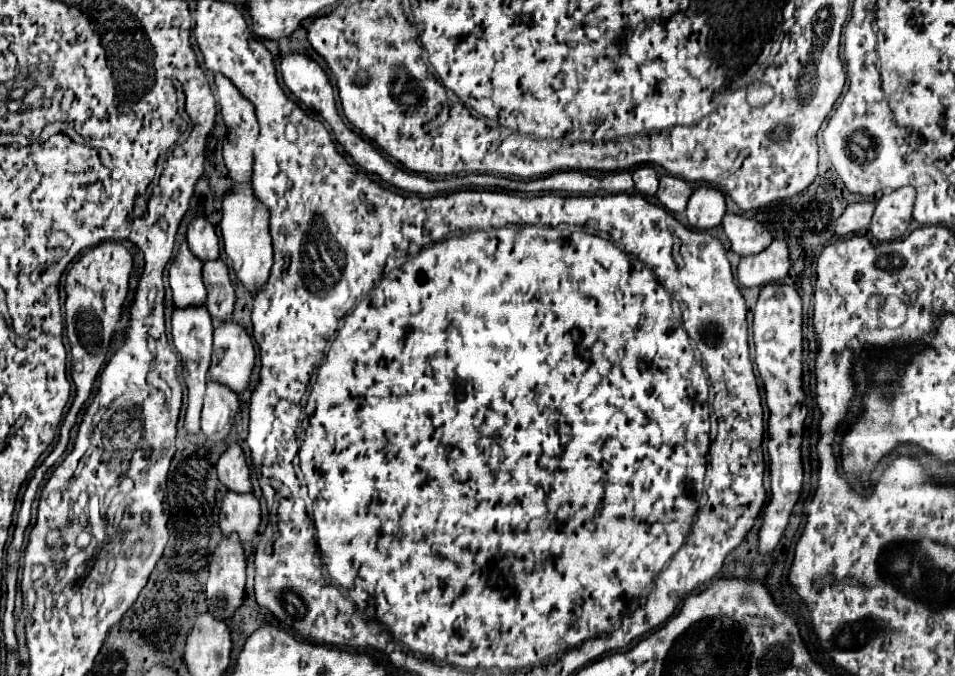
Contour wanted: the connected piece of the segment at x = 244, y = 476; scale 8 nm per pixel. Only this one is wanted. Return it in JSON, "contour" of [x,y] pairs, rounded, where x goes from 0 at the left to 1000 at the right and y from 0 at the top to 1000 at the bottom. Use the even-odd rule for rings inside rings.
{"contour":[[[241,655],[239,664],[232,670],[232,676],[226,685],[228,694],[228,709],[230,714],[245,729],[262,729],[264,717],[262,717],[262,697],[258,688],[258,676],[255,667],[251,664],[251,658]]]}

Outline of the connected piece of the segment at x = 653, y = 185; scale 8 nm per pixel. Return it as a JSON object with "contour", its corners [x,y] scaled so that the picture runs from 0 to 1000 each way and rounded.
{"contour":[[[670,247],[662,253],[662,265],[664,265],[664,277],[668,286],[683,291],[689,283],[689,259],[683,247]]]}

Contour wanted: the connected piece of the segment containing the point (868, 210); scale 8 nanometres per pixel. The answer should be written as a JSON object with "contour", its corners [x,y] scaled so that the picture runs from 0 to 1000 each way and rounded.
{"contour":[[[913,297],[888,303],[886,312],[875,327],[875,348],[877,351],[888,351],[888,348],[894,348],[894,345],[901,345],[901,342],[909,339],[913,315],[915,315],[915,300]]]}

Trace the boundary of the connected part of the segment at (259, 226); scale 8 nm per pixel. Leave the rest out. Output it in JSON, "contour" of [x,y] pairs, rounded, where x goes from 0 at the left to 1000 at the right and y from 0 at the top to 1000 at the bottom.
{"contour":[[[243,274],[235,291],[235,321],[232,321],[232,354],[235,371],[243,386],[243,398],[249,416],[268,433],[279,422],[285,395],[285,357],[281,345],[281,312],[264,288],[264,274]]]}

